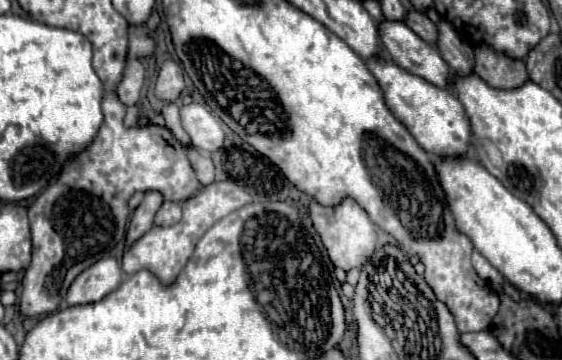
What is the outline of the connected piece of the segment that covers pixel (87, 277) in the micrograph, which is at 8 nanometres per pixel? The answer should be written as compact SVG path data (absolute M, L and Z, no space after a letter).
M102 258L76 276L76 282L68 288L68 306L90 304L102 300L106 294L116 290L122 282L122 270L114 258Z

